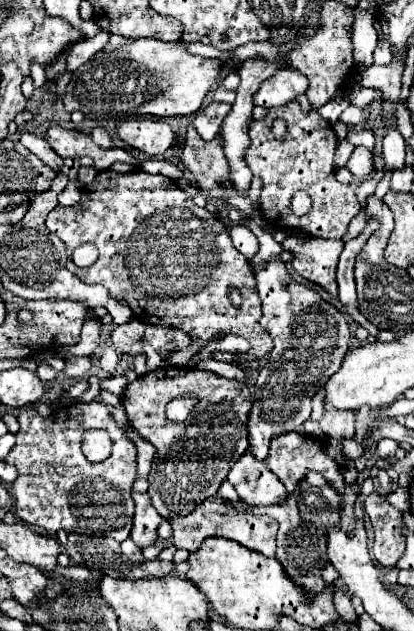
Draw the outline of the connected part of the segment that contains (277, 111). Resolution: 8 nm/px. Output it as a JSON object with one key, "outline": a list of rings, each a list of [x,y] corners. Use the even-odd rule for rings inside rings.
{"outline":[[[287,102],[285,106],[269,108],[265,120],[253,120],[249,128],[251,146],[245,160],[255,176],[263,178],[261,214],[273,228],[303,228],[309,236],[317,238],[343,238],[349,222],[361,210],[361,204],[349,184],[335,180],[333,156],[337,148],[337,136],[329,122],[325,122],[315,110],[303,112],[299,102]],[[281,118],[287,122],[287,134],[279,140],[273,136],[273,122]],[[297,190],[305,190],[313,200],[313,210],[307,216],[295,216],[291,200]]]}

